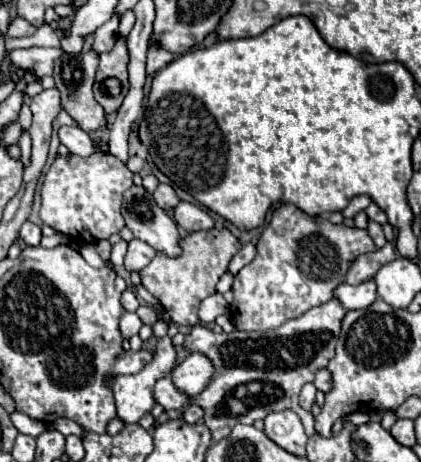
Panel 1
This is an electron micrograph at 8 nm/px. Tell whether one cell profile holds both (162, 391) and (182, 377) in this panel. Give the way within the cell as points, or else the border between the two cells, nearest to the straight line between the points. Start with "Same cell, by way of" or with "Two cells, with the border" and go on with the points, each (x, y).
Two cells, with the border (170, 375), (172, 383), (175, 385), (176, 391), (179, 391), (181, 392), (181, 394), (184, 394), (188, 397)

